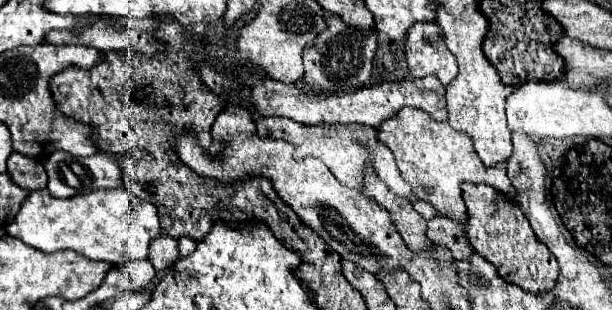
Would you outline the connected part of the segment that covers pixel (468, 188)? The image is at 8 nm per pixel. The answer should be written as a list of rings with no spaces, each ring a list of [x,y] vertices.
[[[462,184],[462,196],[468,210],[464,228],[470,246],[482,258],[492,262],[498,268],[498,274],[506,278],[506,282],[512,282],[530,292],[548,292],[550,288],[554,288],[554,282],[558,278],[556,258],[536,238],[520,206],[486,184]]]

